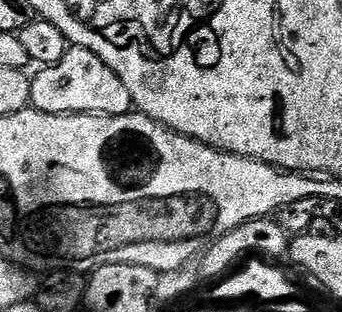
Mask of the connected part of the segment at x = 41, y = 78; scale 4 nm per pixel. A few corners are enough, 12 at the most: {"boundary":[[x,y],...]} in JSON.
{"boundary":[[71,46],[32,77],[47,114],[127,116],[131,90],[103,58]]}

